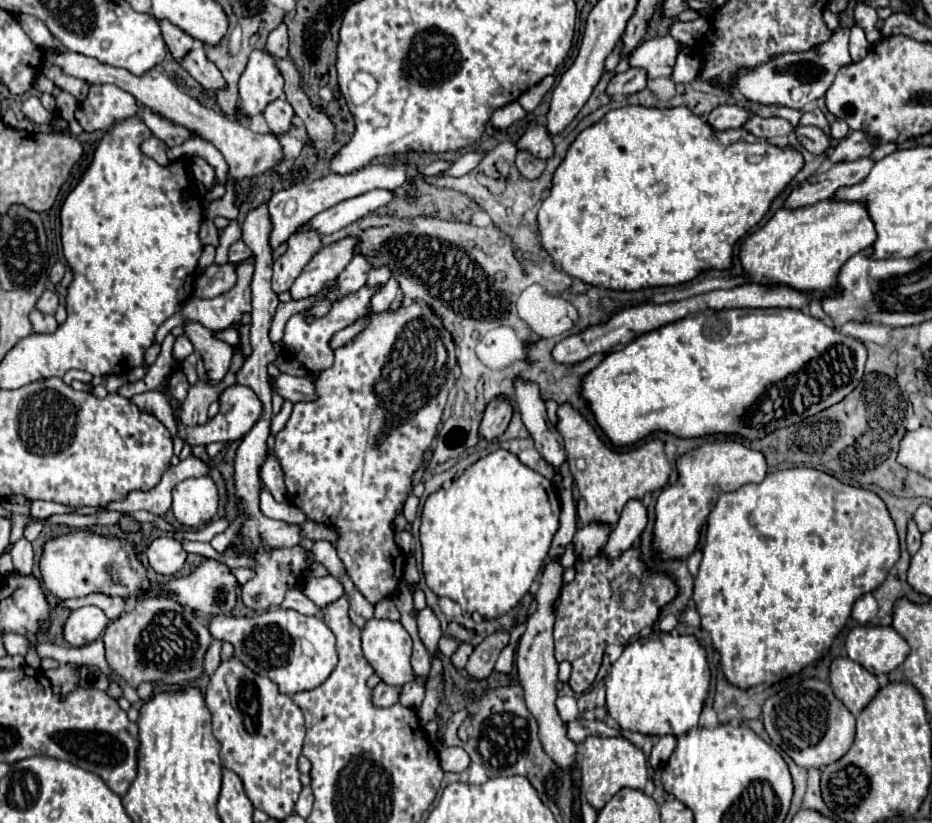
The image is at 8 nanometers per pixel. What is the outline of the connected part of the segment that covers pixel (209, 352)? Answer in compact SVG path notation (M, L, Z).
M185 326L187 338L193 342L195 350L199 350L205 370L207 370L207 382L211 386L219 384L223 376L229 372L233 348L221 340L215 340L213 334L205 326Z

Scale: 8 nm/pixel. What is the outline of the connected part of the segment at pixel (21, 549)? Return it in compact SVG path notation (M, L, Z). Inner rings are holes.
M21 538L19 542L15 542L11 550L11 558L13 558L13 566L17 574L29 576L33 572L33 548L27 538Z

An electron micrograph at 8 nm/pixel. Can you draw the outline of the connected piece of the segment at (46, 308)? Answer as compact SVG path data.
M45 290L45 292L43 292L43 296L41 296L41 298L39 298L39 302L37 302L37 308L39 308L43 314L55 314L57 304L59 304L57 294L55 294L53 290Z

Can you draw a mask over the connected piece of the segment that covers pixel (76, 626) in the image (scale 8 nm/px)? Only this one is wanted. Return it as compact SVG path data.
M85 606L73 610L63 626L63 638L71 646L87 646L101 636L107 626L107 616L97 606Z

